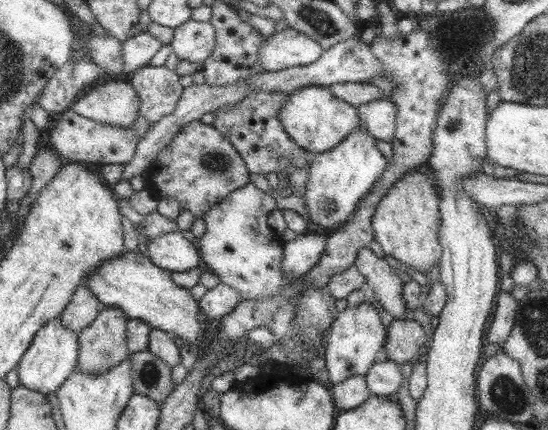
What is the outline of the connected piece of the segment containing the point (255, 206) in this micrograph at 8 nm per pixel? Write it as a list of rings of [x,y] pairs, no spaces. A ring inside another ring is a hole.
[[[252,183],[245,184],[242,188],[230,193],[220,204],[212,206],[201,218],[204,222],[205,231],[196,240],[198,252],[202,257],[203,267],[210,270],[218,278],[219,282],[233,288],[239,299],[242,300],[262,300],[271,298],[271,294],[277,294],[281,288],[293,284],[298,278],[290,281],[283,276],[281,271],[282,246],[278,246],[278,240],[274,238],[274,232],[268,228],[266,218],[275,209],[274,199],[257,190]]]

